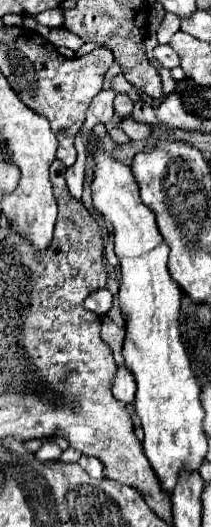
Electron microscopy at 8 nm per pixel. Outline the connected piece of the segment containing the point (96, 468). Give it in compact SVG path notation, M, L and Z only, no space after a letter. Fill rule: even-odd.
M81 457L79 459L79 465L93 477L93 479L101 479L103 477L103 465L101 465L101 461L99 459L95 459L95 457Z

